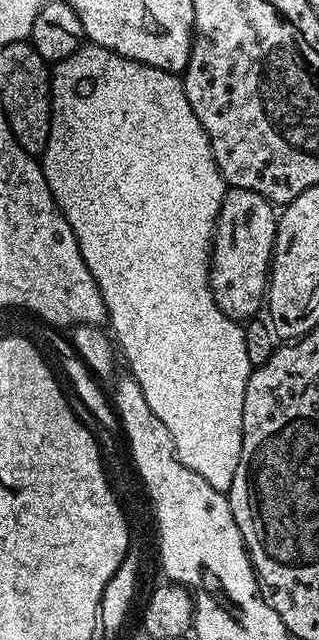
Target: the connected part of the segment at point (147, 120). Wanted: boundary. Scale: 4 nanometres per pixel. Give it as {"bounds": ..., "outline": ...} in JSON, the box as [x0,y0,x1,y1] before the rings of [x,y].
{"bounds":[42,42,253,494],"outline":[[[91,42],[85,43],[74,54],[70,54],[70,58],[55,61],[50,71],[52,121],[48,145],[42,153],[46,182],[50,186],[56,205],[60,207],[60,213],[66,218],[70,230],[74,230],[74,238],[78,242],[82,258],[100,288],[108,311],[107,323],[112,324],[111,335],[123,359],[124,356],[128,359],[127,371],[138,382],[138,386],[142,386],[142,394],[150,410],[158,414],[158,422],[162,422],[162,426],[170,430],[170,438],[174,438],[176,457],[187,468],[194,470],[194,474],[202,474],[202,478],[206,478],[206,482],[210,482],[214,490],[226,494],[234,482],[234,470],[238,470],[238,458],[242,454],[242,402],[246,398],[246,386],[253,364],[246,354],[244,328],[237,321],[222,314],[222,310],[218,310],[218,302],[214,302],[212,297],[212,239],[216,236],[216,223],[222,210],[226,185],[223,174],[214,162],[206,130],[202,130],[202,122],[198,122],[194,110],[190,110],[184,81],[177,73],[158,70],[154,66],[120,56]]]}

